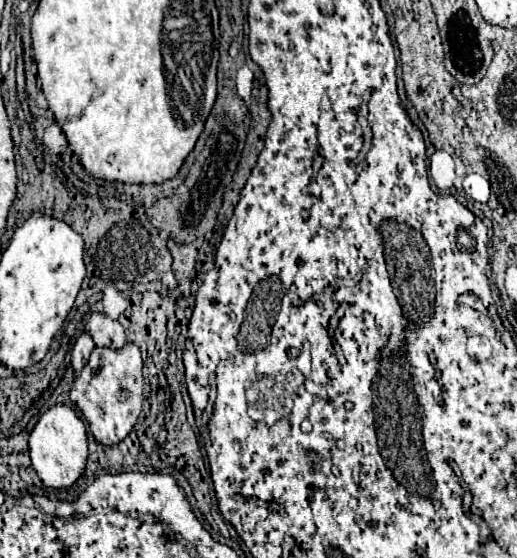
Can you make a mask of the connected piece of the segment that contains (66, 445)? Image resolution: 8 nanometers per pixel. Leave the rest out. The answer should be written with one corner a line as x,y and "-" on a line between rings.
66,405
50,407
30,435
30,459
36,475
46,487
70,489
84,473
88,461
88,439
84,421

